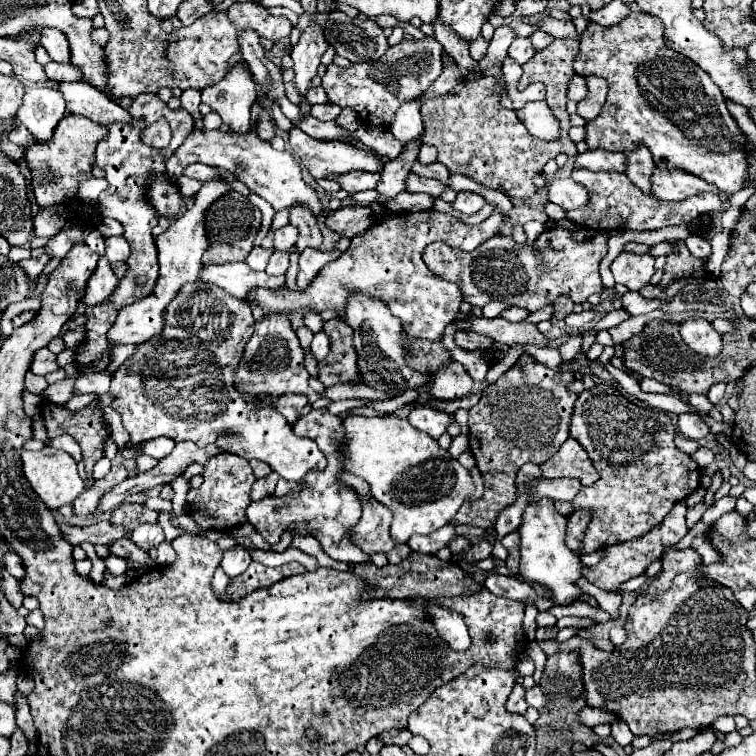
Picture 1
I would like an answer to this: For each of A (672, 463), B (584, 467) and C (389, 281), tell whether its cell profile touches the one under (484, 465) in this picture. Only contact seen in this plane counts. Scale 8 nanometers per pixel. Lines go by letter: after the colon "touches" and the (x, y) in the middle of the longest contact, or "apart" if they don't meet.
A: touches (571, 415)
B: touches (555, 452)
C: apart

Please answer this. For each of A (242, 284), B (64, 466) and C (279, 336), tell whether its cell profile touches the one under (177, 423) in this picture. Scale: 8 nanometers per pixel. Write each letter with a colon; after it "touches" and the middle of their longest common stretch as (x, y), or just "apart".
A: touches (222, 289)
B: apart
C: touches (238, 367)

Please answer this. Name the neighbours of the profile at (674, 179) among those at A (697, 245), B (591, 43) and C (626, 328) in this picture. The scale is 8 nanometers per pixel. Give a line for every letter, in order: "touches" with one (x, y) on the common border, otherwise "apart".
A: apart
B: touches (691, 174)
C: apart

